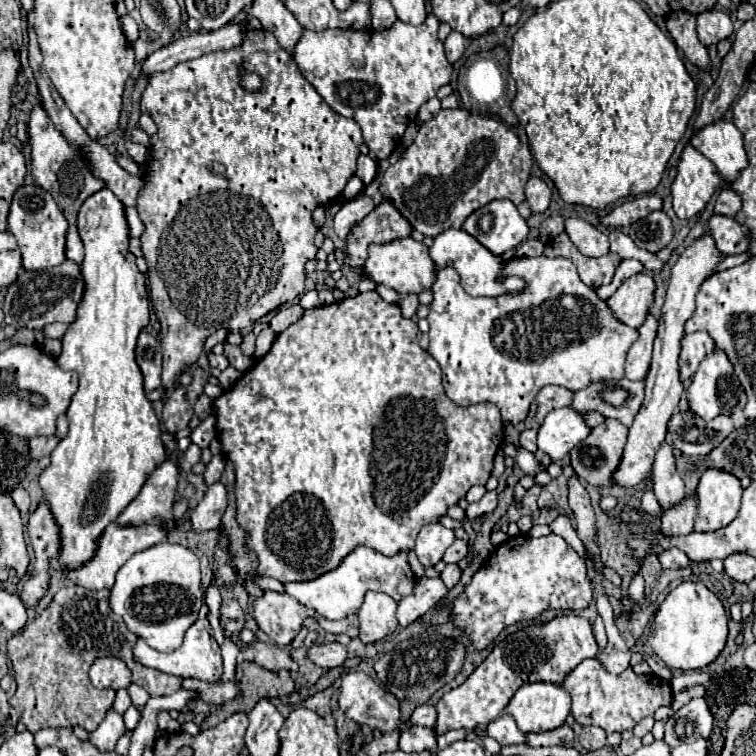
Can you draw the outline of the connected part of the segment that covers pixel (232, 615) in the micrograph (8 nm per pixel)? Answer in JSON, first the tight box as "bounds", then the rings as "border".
{"bounds":[219,600,249,648],"border":[[[221,600],[219,612],[221,612],[219,624],[221,624],[221,630],[225,632],[225,638],[235,642],[239,648],[249,648],[239,638],[239,632],[245,630],[245,612],[239,606],[239,602],[237,600]]]}

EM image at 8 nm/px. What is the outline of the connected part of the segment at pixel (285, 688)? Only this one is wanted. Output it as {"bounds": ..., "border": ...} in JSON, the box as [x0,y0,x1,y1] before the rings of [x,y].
{"bounds":[201,662,295,730],"border":[[[239,662],[235,678],[239,682],[241,696],[225,702],[217,710],[213,710],[211,716],[207,716],[203,720],[201,730],[215,728],[219,722],[227,720],[235,712],[249,714],[251,708],[255,708],[255,704],[263,698],[269,698],[269,700],[283,698],[283,696],[289,696],[295,690],[295,684],[293,684],[287,670],[281,670],[279,674],[275,674],[275,672],[269,672],[269,670],[261,668],[255,662]]]}

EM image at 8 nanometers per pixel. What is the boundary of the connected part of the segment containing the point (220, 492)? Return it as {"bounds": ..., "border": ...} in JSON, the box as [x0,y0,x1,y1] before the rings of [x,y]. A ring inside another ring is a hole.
{"bounds":[189,482,227,532],"border":[[[215,482],[207,488],[203,500],[191,512],[191,516],[189,516],[191,530],[193,532],[207,532],[207,530],[219,528],[225,508],[227,508],[227,490],[221,482]]]}

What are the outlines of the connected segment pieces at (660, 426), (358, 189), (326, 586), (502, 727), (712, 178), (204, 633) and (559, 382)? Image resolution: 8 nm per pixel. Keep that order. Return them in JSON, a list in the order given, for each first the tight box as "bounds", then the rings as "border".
[{"bounds":[613,236,721,488],"border":[[[701,236],[697,242],[693,242],[677,260],[677,264],[671,268],[671,282],[667,288],[667,298],[661,308],[661,318],[659,318],[659,330],[653,346],[653,360],[649,366],[649,372],[645,376],[645,402],[635,416],[633,426],[629,428],[629,438],[625,444],[623,458],[613,474],[613,484],[621,488],[633,488],[641,484],[653,466],[655,452],[661,448],[665,436],[667,436],[667,420],[673,414],[673,408],[679,404],[679,398],[683,394],[683,384],[679,380],[679,368],[677,368],[677,358],[681,350],[681,338],[683,338],[683,324],[685,320],[693,314],[695,310],[695,294],[705,278],[709,278],[721,260],[719,250],[715,248],[715,242],[711,236]]]},{"bounds":[343,176,365,200],"border":[[[353,176],[353,178],[347,182],[345,190],[343,190],[343,198],[345,198],[345,200],[355,198],[355,196],[359,196],[359,194],[363,192],[363,188],[365,188],[365,184],[363,184],[357,176]]]},{"bounds":[285,546,415,620],"border":[[[357,546],[335,570],[309,582],[289,582],[285,584],[285,590],[301,604],[315,608],[315,612],[325,616],[327,620],[341,620],[341,618],[347,618],[349,614],[357,614],[363,602],[363,596],[369,590],[383,592],[391,596],[395,602],[403,600],[405,596],[415,592],[415,576],[411,576],[407,554],[397,554],[393,558],[387,558],[371,548]]]},{"bounds":[485,714,527,746],"border":[[[501,714],[497,720],[489,722],[485,728],[487,736],[495,738],[501,746],[513,746],[513,744],[525,744],[527,736],[517,728],[515,718],[509,714]]]},{"bounds":[671,144,721,218],"border":[[[685,144],[677,162],[677,176],[671,184],[675,214],[679,218],[697,216],[711,200],[719,182],[721,176],[715,164],[691,144]]]},{"bounds":[133,616,223,682],"border":[[[201,616],[187,632],[185,632],[185,640],[183,644],[173,650],[173,652],[159,652],[155,648],[151,648],[143,638],[137,640],[135,648],[133,648],[135,660],[141,662],[147,668],[155,668],[159,672],[165,674],[175,674],[181,678],[197,678],[197,680],[207,680],[207,682],[217,682],[223,674],[223,660],[221,660],[221,650],[215,642],[215,638],[211,636],[211,624],[205,616]]]},{"bounds":[427,256,637,426],"border":[[[537,256],[537,258],[513,258],[509,260],[505,266],[503,266],[503,280],[507,276],[519,276],[523,282],[525,282],[525,288],[523,292],[505,292],[503,296],[497,296],[497,298],[469,298],[469,294],[463,290],[461,286],[461,280],[459,280],[459,274],[455,272],[455,268],[443,268],[437,272],[437,278],[433,282],[433,302],[429,306],[429,316],[427,316],[427,322],[429,322],[429,354],[439,362],[441,366],[441,372],[443,372],[443,388],[445,388],[445,394],[457,404],[457,406],[471,406],[471,404],[479,404],[479,402],[491,402],[495,404],[499,410],[501,410],[501,418],[505,422],[511,422],[513,426],[517,422],[523,422],[527,418],[527,412],[529,412],[529,406],[533,404],[537,392],[543,388],[543,386],[563,386],[571,392],[577,392],[579,388],[587,388],[587,384],[593,384],[595,380],[621,380],[623,378],[623,370],[625,370],[625,358],[627,358],[627,350],[631,348],[631,344],[637,340],[637,330],[635,328],[629,328],[625,324],[621,324],[619,320],[613,318],[613,314],[609,312],[607,304],[603,300],[597,298],[595,290],[585,286],[581,280],[579,280],[579,274],[577,274],[577,268],[571,260],[567,258],[547,258],[547,256]]]}]

